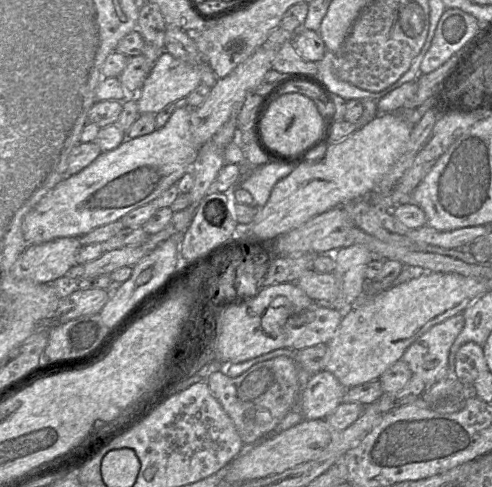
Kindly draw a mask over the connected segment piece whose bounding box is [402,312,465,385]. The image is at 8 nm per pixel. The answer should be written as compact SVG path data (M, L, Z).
M461 313L432 326L404 352L404 360L414 376L419 376L426 384L434 384L448 372L450 348L464 327Z

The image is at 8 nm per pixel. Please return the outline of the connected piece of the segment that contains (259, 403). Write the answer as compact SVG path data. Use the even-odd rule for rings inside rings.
M278 356L256 363L237 377L229 377L221 371L214 372L207 379L207 384L212 394L233 421L244 446L249 446L274 433L277 425L293 409L300 396L298 375L299 367L292 358Z

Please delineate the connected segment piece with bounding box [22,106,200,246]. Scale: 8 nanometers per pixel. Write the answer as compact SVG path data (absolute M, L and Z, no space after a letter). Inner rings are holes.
M189 106L175 110L162 128L140 137L126 138L114 150L103 152L82 171L58 183L25 215L22 221L22 232L26 245L35 246L63 237L79 238L152 202L176 184L191 171L200 149L191 133L191 113L192 109Z

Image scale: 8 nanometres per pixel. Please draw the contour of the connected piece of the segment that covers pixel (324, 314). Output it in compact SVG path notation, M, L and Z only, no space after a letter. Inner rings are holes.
M313 303L286 323L286 347L295 350L326 344L338 329L344 311Z

